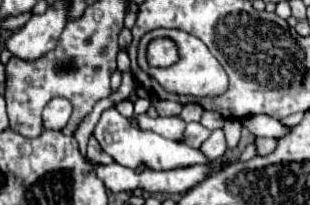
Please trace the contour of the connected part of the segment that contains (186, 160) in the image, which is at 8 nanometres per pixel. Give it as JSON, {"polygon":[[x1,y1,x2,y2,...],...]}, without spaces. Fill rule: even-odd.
{"polygon":[[115,107,103,111,99,123,95,125,93,137,97,139,97,143,107,155,111,155,119,165,131,167,131,169,139,167,139,163,143,163,151,171,173,171,173,169,187,169,195,165,211,165,211,159,203,155,199,149,193,149,179,141,169,141,153,131,143,131,133,127,129,119,125,119]]}

